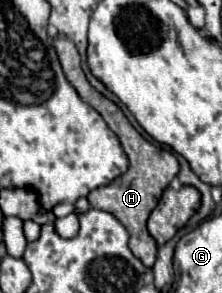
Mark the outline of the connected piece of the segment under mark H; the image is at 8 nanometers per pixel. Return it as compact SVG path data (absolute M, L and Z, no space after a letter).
M56 36L54 38L54 48L58 52L58 58L60 58L60 64L64 68L64 74L68 78L68 82L76 88L78 96L86 104L90 104L96 112L100 112L100 116L104 118L104 122L108 124L108 128L118 136L124 152L128 152L128 160L130 160L130 168L128 168L126 174L122 174L114 182L110 182L108 186L100 186L100 188L92 190L88 194L88 200L90 200L90 204L94 208L112 212L126 226L126 230L130 234L130 250L134 252L136 258L140 258L146 266L152 268L152 264L156 260L158 246L156 246L154 238L146 230L146 220L148 220L150 212L154 210L154 206L158 204L158 196L162 196L162 192L168 188L168 184L172 182L172 178L178 174L180 164L178 164L178 160L174 158L174 154L170 150L166 150L162 146L156 146L156 144L150 144L146 138L142 138L136 132L136 128L128 122L128 118L122 114L122 110L112 100L104 98L100 92L96 92L88 84L88 80L86 80L86 76L84 76L84 72L80 68L80 54L78 54L78 50L76 50L76 46L74 46L72 40L68 40L64 36Z

